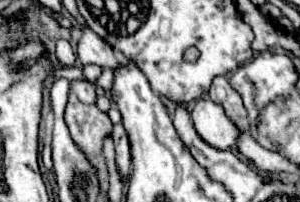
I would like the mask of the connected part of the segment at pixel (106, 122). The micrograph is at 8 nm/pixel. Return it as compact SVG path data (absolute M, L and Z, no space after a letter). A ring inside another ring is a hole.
M69 93L69 103L65 109L65 121L71 131L73 141L89 155L93 165L99 169L99 181L107 181L107 167L101 155L103 139L111 133L111 119L107 113L99 111L95 105L85 105L77 99L75 93Z

